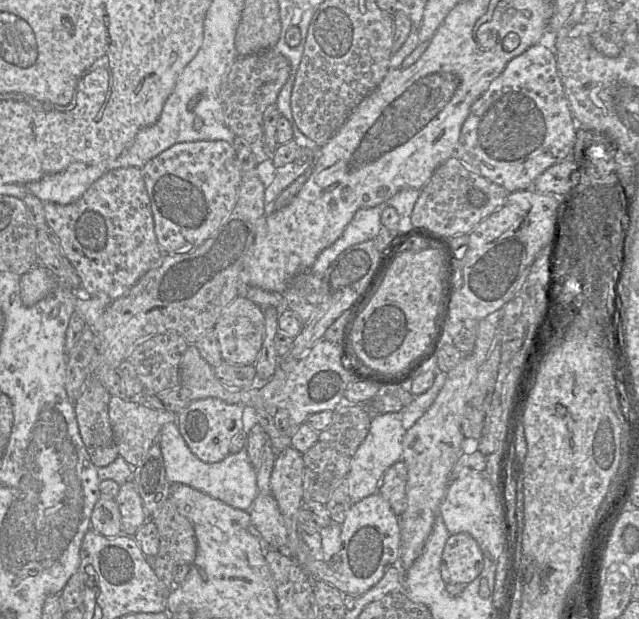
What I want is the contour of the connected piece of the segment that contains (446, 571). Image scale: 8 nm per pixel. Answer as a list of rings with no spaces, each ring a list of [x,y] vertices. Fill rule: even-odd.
[[[468,533],[450,535],[447,539],[440,564],[440,572],[446,584],[469,584],[483,571],[482,550]]]

